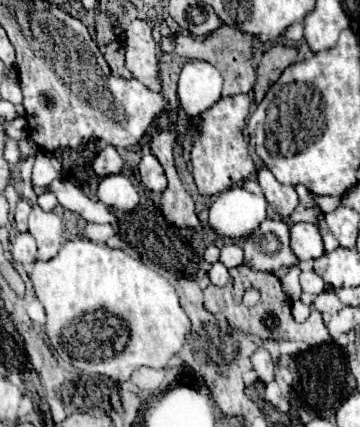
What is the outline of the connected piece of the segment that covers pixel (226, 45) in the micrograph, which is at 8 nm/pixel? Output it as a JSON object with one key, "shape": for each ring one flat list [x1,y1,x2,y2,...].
{"shape":[[220,26,216,32,212,32,204,42,194,42,192,38,186,36,172,36,172,38,162,38,162,50,168,54,180,54,184,58,198,58,210,62,214,68,224,78,224,90,222,96,234,96,234,94,248,94,254,86,256,72,252,64,252,36,240,32,238,28,230,26]]}

